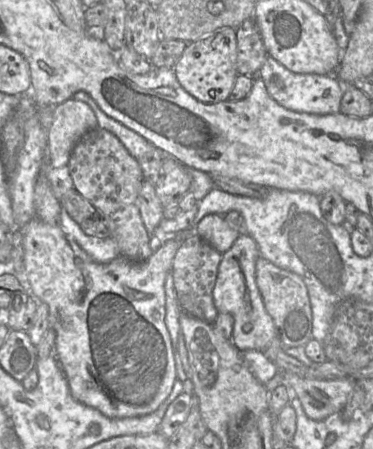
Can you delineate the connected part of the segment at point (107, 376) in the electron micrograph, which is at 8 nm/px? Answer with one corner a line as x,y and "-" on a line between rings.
34,217
19,231
22,236
27,276
35,296
48,306
50,326
56,332
57,360
66,376
72,396
78,402
97,409
110,418
141,417
156,411
171,394
175,381
178,379
172,341
165,322
165,280
167,275
172,272
174,257
181,246
181,242
177,241
177,236
157,245
151,257
144,262
132,262
124,257
118,257
109,263
99,263
90,257
71,235
65,233
60,224
46,224

